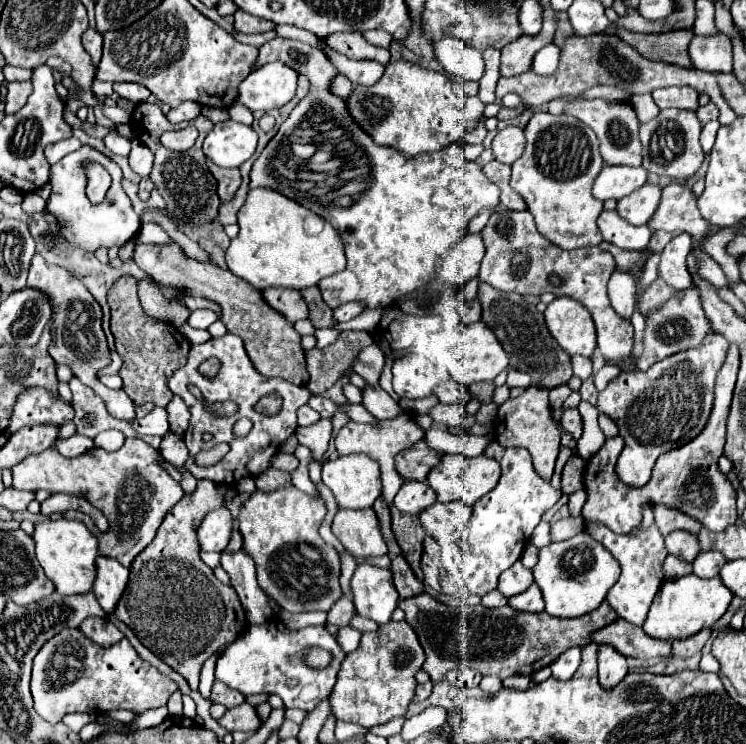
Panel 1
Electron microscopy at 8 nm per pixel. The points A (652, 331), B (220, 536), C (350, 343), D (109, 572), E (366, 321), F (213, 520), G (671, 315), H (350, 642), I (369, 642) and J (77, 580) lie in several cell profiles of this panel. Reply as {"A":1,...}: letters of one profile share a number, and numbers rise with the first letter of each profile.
{"A":1,"B":2,"C":3,"D":4,"E":5,"F":2,"G":1,"H":6,"I":7,"J":8}

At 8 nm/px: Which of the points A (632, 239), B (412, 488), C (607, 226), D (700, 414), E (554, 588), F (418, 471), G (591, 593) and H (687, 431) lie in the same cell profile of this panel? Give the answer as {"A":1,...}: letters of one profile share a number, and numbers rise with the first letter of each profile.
{"A":1,"B":2,"C":1,"D":3,"E":4,"F":5,"G":4,"H":3}

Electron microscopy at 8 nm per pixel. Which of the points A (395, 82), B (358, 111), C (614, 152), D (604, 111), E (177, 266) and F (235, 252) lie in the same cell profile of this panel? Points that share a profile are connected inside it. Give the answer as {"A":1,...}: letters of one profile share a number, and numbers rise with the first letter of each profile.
{"A":1,"B":1,"C":2,"D":2,"E":3,"F":4}

